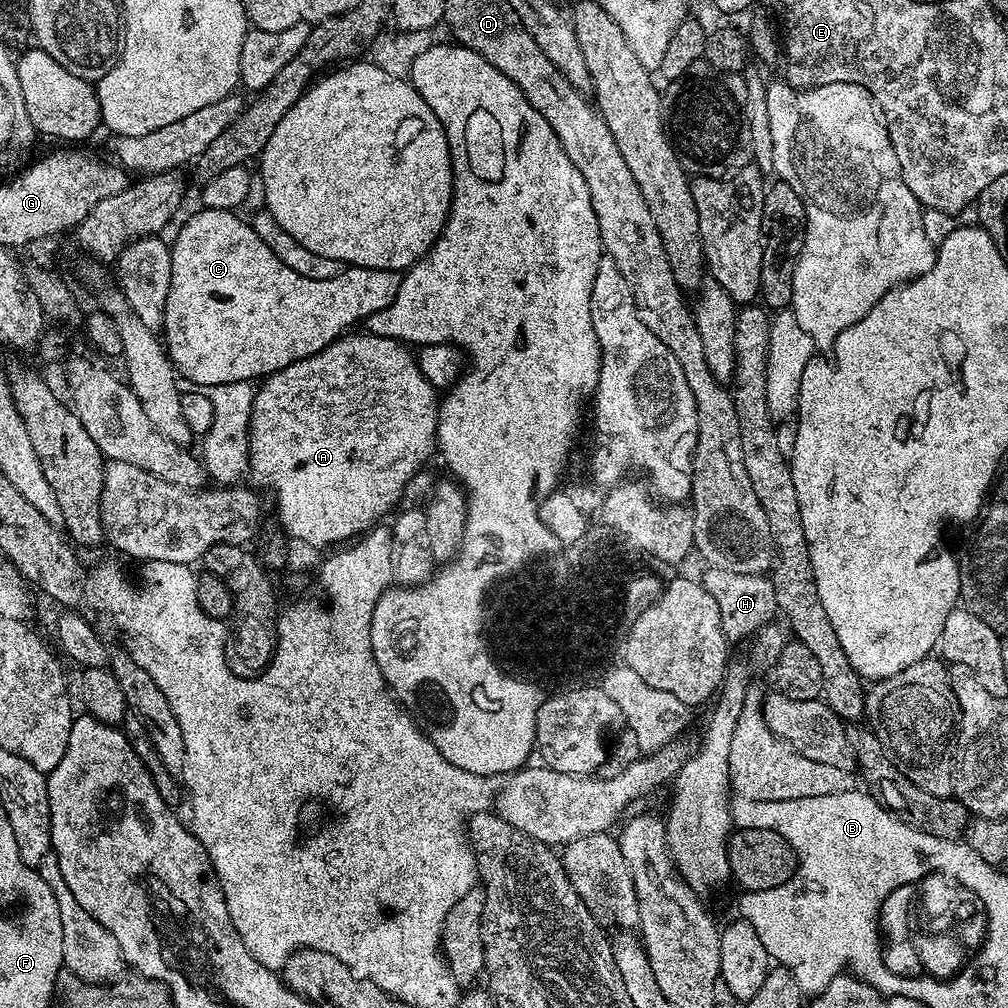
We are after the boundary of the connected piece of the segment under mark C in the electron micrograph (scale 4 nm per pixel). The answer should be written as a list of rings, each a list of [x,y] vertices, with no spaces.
[[[201,207],[200,212],[196,212],[180,228],[180,233],[176,236],[176,241],[171,241],[170,251],[172,254],[172,277],[170,278],[170,292],[166,298],[164,306],[164,327],[162,329],[162,343],[172,360],[172,367],[176,369],[181,377],[189,380],[189,385],[203,386],[205,389],[213,388],[219,384],[229,384],[230,382],[259,381],[265,376],[272,376],[278,370],[298,362],[302,358],[310,358],[314,354],[321,352],[326,346],[330,346],[339,340],[341,336],[349,331],[351,324],[367,321],[375,311],[384,311],[390,302],[394,302],[396,291],[400,285],[401,273],[390,270],[378,270],[377,268],[354,268],[345,267],[334,278],[302,278],[295,270],[290,270],[290,266],[282,266],[282,261],[274,255],[274,250],[254,234],[251,223],[244,220],[235,211],[214,210],[213,208]]]

